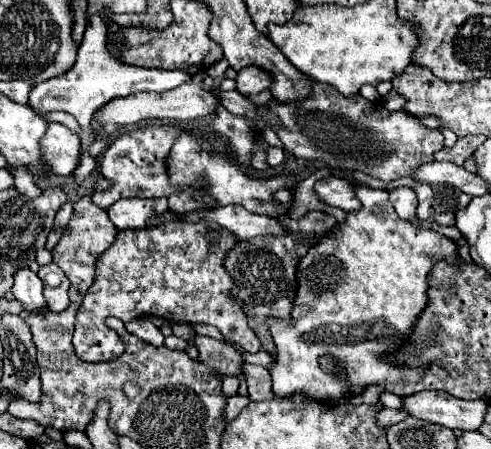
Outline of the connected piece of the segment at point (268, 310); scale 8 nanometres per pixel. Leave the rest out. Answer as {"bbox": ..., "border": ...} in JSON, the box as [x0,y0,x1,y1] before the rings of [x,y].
{"bbox":[225,212,337,356],"border":[[[307,212],[301,220],[291,220],[289,216],[277,218],[285,228],[291,228],[291,232],[285,238],[253,238],[253,240],[241,240],[233,250],[229,250],[225,258],[225,268],[235,280],[235,294],[243,300],[245,312],[253,312],[255,318],[249,320],[249,326],[255,330],[255,334],[261,340],[261,346],[275,356],[275,344],[269,334],[267,316],[277,318],[289,318],[291,302],[295,296],[295,268],[299,258],[303,258],[309,250],[307,244],[297,244],[297,236],[323,236],[329,228],[337,224],[337,220],[325,212]]]}

